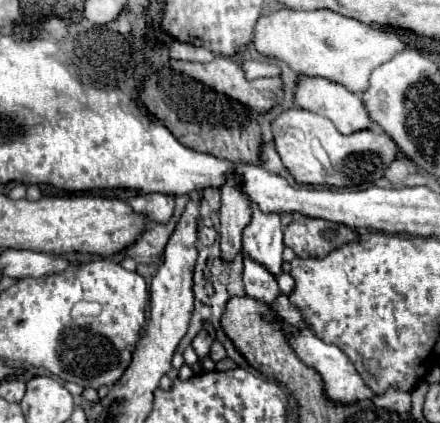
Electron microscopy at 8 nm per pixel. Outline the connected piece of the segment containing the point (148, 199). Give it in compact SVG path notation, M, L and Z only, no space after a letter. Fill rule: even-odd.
M138 194L130 200L136 212L146 214L152 222L168 222L174 212L174 196L166 194Z

